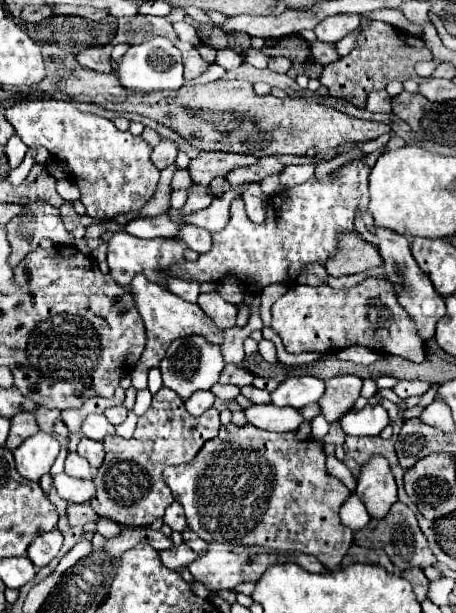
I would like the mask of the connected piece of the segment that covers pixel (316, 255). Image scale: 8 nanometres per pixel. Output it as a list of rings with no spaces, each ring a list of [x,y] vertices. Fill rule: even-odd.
[[[351,160],[339,170],[335,180],[307,180],[299,186],[281,190],[267,204],[265,224],[253,224],[247,214],[243,200],[237,198],[231,204],[231,220],[225,230],[213,234],[213,248],[201,254],[197,262],[185,262],[173,268],[171,276],[213,282],[223,280],[227,274],[237,274],[243,282],[251,282],[265,288],[275,282],[293,284],[299,272],[311,264],[325,264],[337,252],[337,236],[353,230],[357,210],[367,210],[369,190],[367,178],[371,168],[361,160]]]

